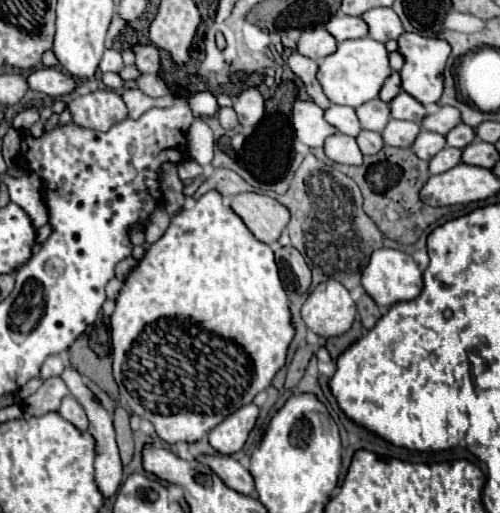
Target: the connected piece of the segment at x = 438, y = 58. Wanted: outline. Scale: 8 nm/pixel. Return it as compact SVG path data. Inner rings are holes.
M404 32L402 36L398 36L398 52L404 56L404 66L400 70L402 90L406 90L422 104L434 104L442 96L444 88L442 72L450 56L450 44L442 38L426 38L416 32Z

